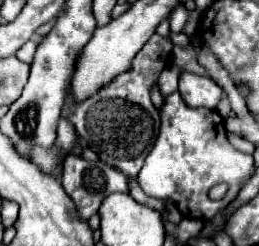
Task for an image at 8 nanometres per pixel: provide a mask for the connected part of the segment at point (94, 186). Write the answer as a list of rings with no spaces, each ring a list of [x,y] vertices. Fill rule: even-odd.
[[[68,153],[64,157],[62,187],[72,197],[72,201],[76,203],[76,209],[78,209],[80,217],[88,219],[90,215],[94,215],[100,209],[102,201],[110,193],[130,193],[130,177],[124,175],[122,171],[118,171],[118,169],[102,163],[102,161],[86,161],[86,159],[80,159],[78,155]]]

